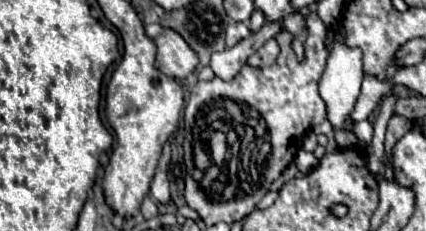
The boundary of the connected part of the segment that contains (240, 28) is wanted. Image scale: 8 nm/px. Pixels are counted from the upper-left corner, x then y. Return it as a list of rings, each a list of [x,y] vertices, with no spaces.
[[[231,21],[229,27],[227,27],[227,47],[233,47],[235,43],[239,43],[241,39],[249,37],[251,31],[245,23],[237,23],[237,21]]]

